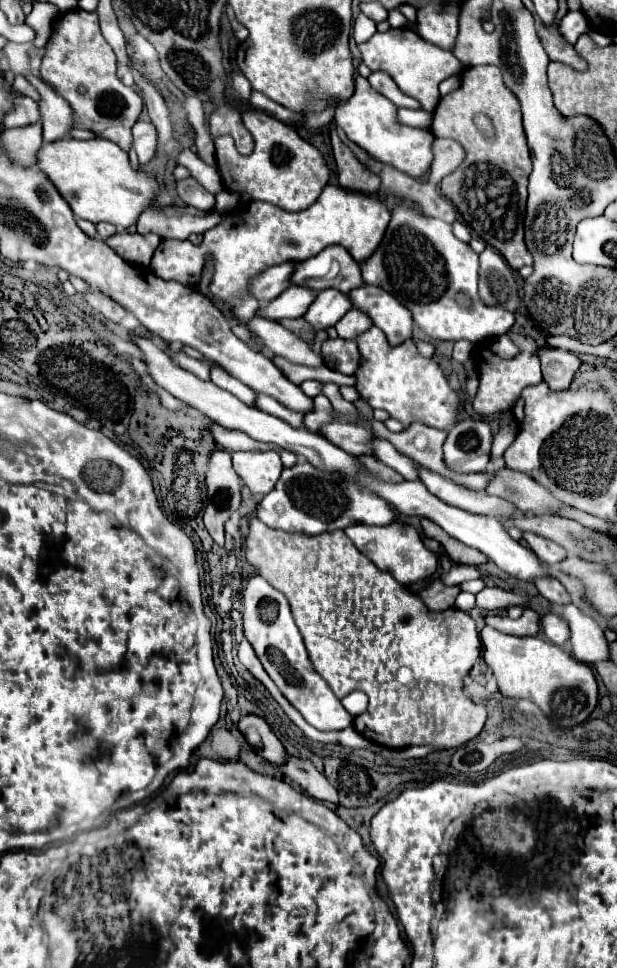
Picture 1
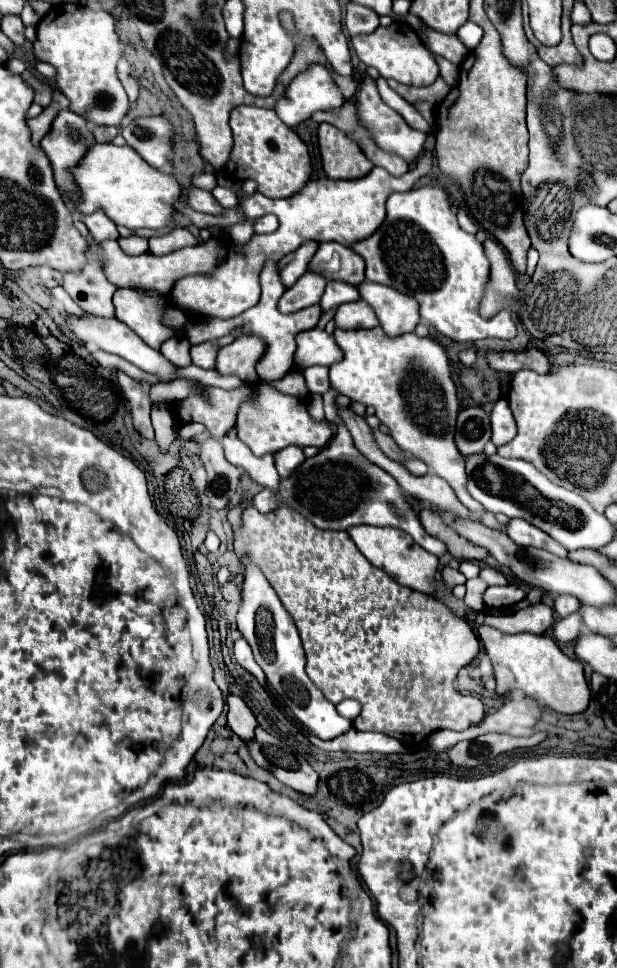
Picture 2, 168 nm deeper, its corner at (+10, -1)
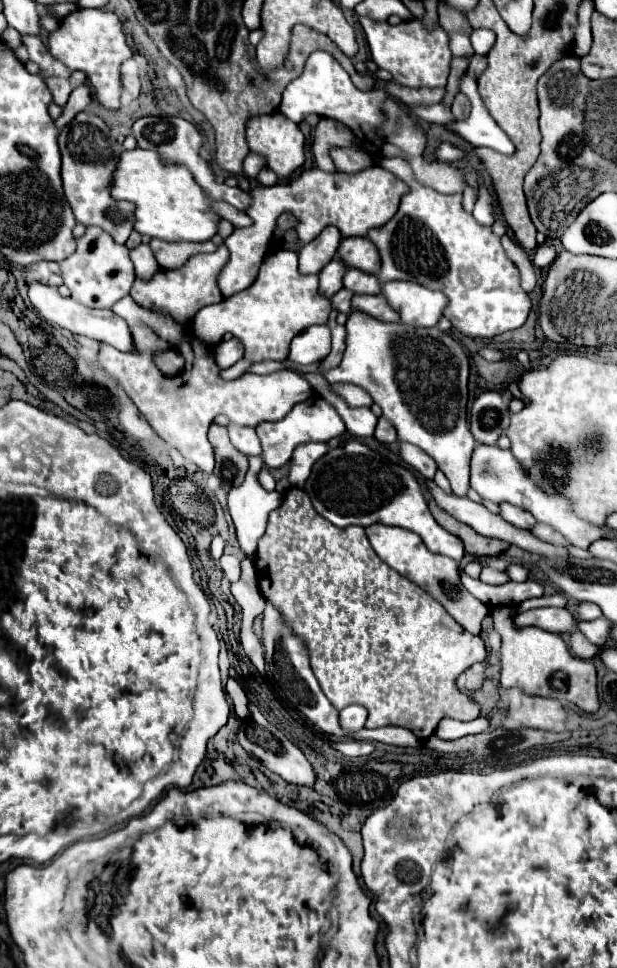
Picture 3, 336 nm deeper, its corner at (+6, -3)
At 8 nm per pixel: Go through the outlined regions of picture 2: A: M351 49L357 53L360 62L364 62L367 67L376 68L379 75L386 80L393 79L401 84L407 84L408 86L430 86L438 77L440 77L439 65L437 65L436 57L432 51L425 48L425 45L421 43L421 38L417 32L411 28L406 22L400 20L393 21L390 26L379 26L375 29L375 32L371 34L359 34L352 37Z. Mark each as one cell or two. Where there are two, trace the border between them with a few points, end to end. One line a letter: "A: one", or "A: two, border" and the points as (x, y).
A: one

